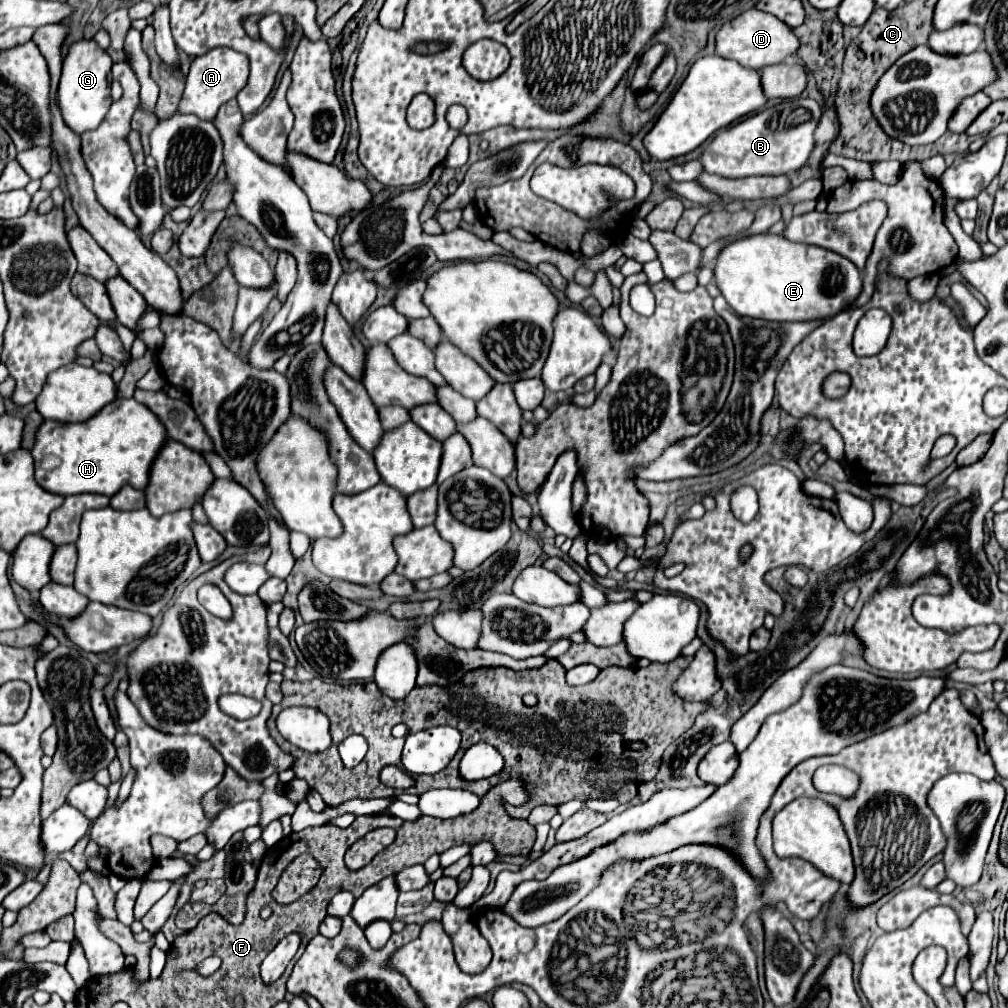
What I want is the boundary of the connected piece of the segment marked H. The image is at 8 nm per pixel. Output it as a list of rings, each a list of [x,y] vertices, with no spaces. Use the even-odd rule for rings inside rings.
[[[114,399],[84,423],[56,423],[52,419],[44,419],[36,431],[36,441],[32,447],[36,467],[34,477],[42,489],[62,497],[78,493],[100,493],[112,497],[124,485],[142,489],[148,483],[150,465],[166,437],[168,435],[164,431],[164,425],[158,423],[156,415],[152,415],[152,411],[148,411],[148,407],[144,407],[136,399]]]

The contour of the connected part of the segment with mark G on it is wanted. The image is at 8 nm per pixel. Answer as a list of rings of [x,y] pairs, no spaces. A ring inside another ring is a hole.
[[[82,39],[70,45],[68,55],[62,61],[62,77],[58,85],[58,105],[62,111],[62,117],[66,125],[76,131],[76,135],[82,135],[84,131],[96,129],[104,115],[108,113],[112,105],[110,97],[110,85],[112,85],[112,59],[110,55],[98,47],[92,39]]]

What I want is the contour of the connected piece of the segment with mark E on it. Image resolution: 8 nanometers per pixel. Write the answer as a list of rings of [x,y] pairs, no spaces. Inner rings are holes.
[[[760,233],[734,239],[716,257],[714,281],[738,315],[766,321],[810,321],[838,315],[862,289],[858,267],[824,247]]]

